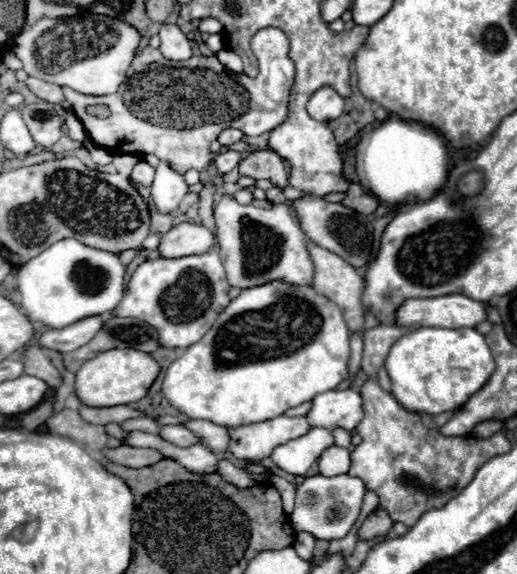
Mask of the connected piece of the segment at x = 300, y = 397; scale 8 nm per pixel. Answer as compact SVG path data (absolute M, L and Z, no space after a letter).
M271 280L269 284L257 286L257 288L245 288L241 290L241 294L231 300L231 304L217 316L215 324L209 328L209 332L193 346L189 346L187 350L183 350L183 354L171 362L171 366L167 368L165 380L163 380L163 396L169 400L171 406L175 406L181 414L187 414L189 418L199 418L199 420L211 420L215 424L227 426L227 428L237 428L237 426L245 426L245 424L255 424L255 422L263 422L263 420L271 420L275 416L281 416L285 410L299 406L307 400L313 400L313 396L333 390L337 388L337 384L341 384L345 378L349 378L349 328L343 320L341 310L337 308L337 304L333 304L327 296L321 296L315 292L313 286L297 286L297 284L285 284L281 280Z

